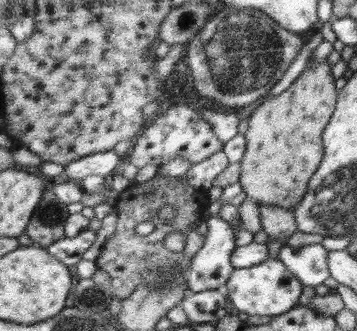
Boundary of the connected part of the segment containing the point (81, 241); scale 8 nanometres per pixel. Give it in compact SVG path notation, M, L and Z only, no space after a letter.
M86 230L75 237L65 237L58 242L51 243L46 250L57 259L62 260L67 266L77 265L82 260L82 255L97 240L97 235L92 230Z

